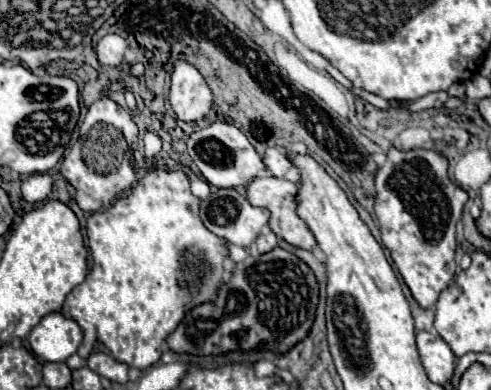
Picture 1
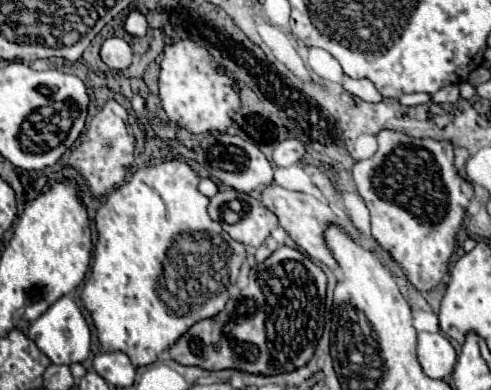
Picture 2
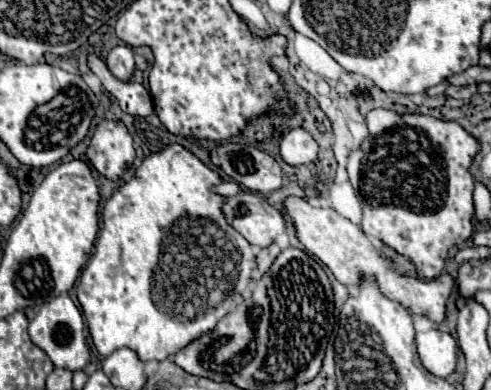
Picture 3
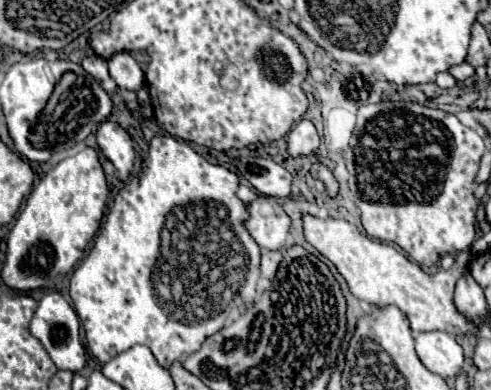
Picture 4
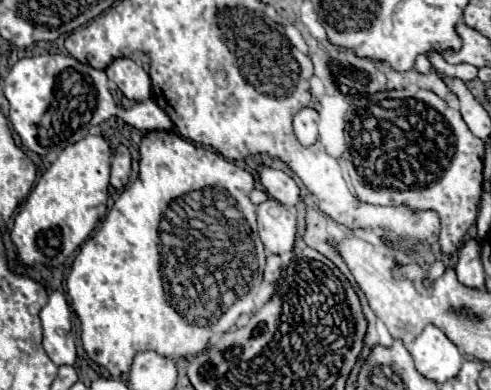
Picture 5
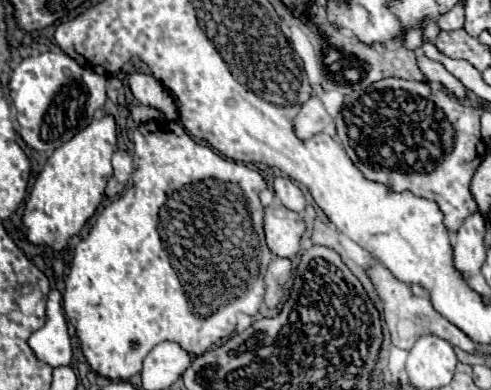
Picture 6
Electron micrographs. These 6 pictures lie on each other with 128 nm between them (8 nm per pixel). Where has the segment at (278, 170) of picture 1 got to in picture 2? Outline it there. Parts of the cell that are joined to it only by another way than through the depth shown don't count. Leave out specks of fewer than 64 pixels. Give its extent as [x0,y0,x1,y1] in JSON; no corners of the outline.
[272,140,304,166]

